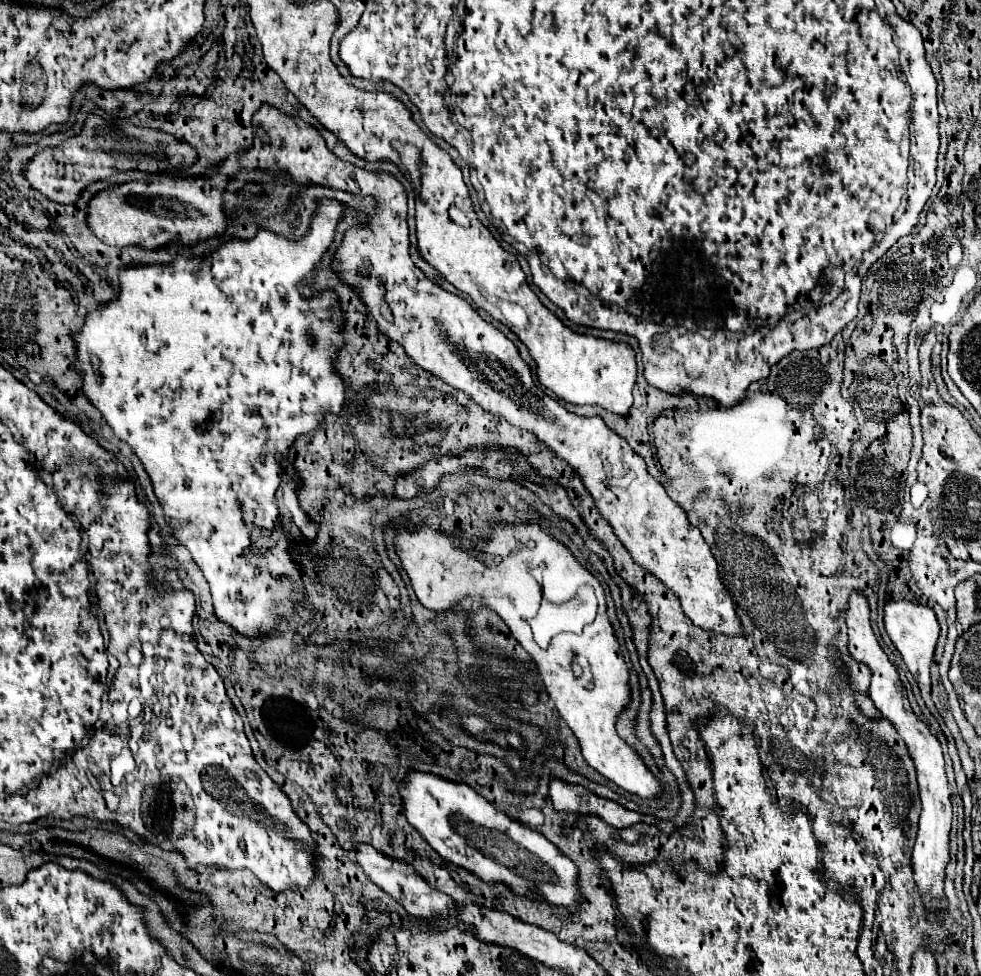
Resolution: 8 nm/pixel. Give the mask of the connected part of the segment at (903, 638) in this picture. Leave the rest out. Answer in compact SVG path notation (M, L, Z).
M888 601L884 607L884 629L886 629L888 637L892 639L894 647L900 651L908 671L914 675L926 707L930 709L930 713L934 717L940 717L932 703L932 697L930 697L930 693L932 693L930 665L934 661L934 649L936 649L936 643L940 637L940 625L938 625L936 613L930 607L924 607L924 605L918 605L912 601Z

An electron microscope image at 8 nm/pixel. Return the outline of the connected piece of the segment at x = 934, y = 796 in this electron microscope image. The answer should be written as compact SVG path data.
M852 591L848 599L848 609L846 609L846 627L848 627L848 653L854 661L868 665L872 679L870 679L870 699L878 707L880 715L888 719L902 741L908 747L908 753L914 761L916 773L918 773L918 785L920 785L920 801L922 801L922 813L920 813L920 823L918 823L918 839L914 845L912 853L912 865L914 865L914 879L920 887L922 901L926 909L934 915L936 907L946 909L946 897L942 891L942 879L944 879L944 869L948 863L948 833L950 833L950 819L952 819L952 805L950 805L950 787L946 781L944 773L944 759L942 759L942 749L940 741L936 735L928 729L926 723L922 723L906 697L906 689L894 669L894 665L888 661L886 653L878 645L874 631L870 627L870 605L868 597L862 591Z

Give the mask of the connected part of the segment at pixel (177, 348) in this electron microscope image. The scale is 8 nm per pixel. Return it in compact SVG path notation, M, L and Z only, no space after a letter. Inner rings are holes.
M318 199L316 203L318 203L318 207L314 211L314 221L310 223L310 229L304 235L304 239L282 239L276 233L260 227L257 236L252 240L230 239L230 241L224 241L216 251L210 251L210 255L206 259L202 259L202 261L206 261L206 265L198 265L200 259L196 259L196 257L184 257L178 253L174 257L174 261L168 265L140 263L140 265L128 265L128 267L120 269L118 271L120 278L118 297L108 303L102 303L94 311L88 311L88 315L84 317L84 325L78 331L70 333L72 341L76 343L74 367L82 379L82 393L106 417L108 425L114 429L114 435L120 441L128 443L132 447L132 451L136 453L136 457L142 461L142 465L152 481L154 493L164 509L164 517L172 525L174 537L178 539L178 543L182 543L186 549L190 549L194 563L202 569L202 573L210 585L216 617L250 641L262 639L264 635L270 635L272 631L276 631L282 621L290 621L292 615L296 613L296 605L292 601L298 601L298 597L304 593L302 569L298 569L298 561L294 561L292 553L286 547L270 547L264 555L258 553L258 557L256 557L256 551L260 551L260 547L254 543L256 531L260 529L262 535L270 539L274 531L288 533L288 529L292 529L292 535L302 535L304 543L312 543L316 539L318 523L314 523L308 517L306 509L300 509L300 501L298 501L300 479L298 479L298 471L288 463L288 451L298 435L314 431L320 423L324 423L326 415L340 417L344 403L346 403L346 393L348 393L348 383L338 375L338 371L334 367L336 355L344 347L344 325L346 325L344 313L340 307L340 299L332 289L326 289L318 295L312 291L310 293L306 291L308 283L312 279L312 273L314 273L316 265L322 261L322 255L332 245L336 227L342 221L348 207L344 203L338 203L332 199ZM88 365L90 365L90 371L94 373L92 377L88 377Z

